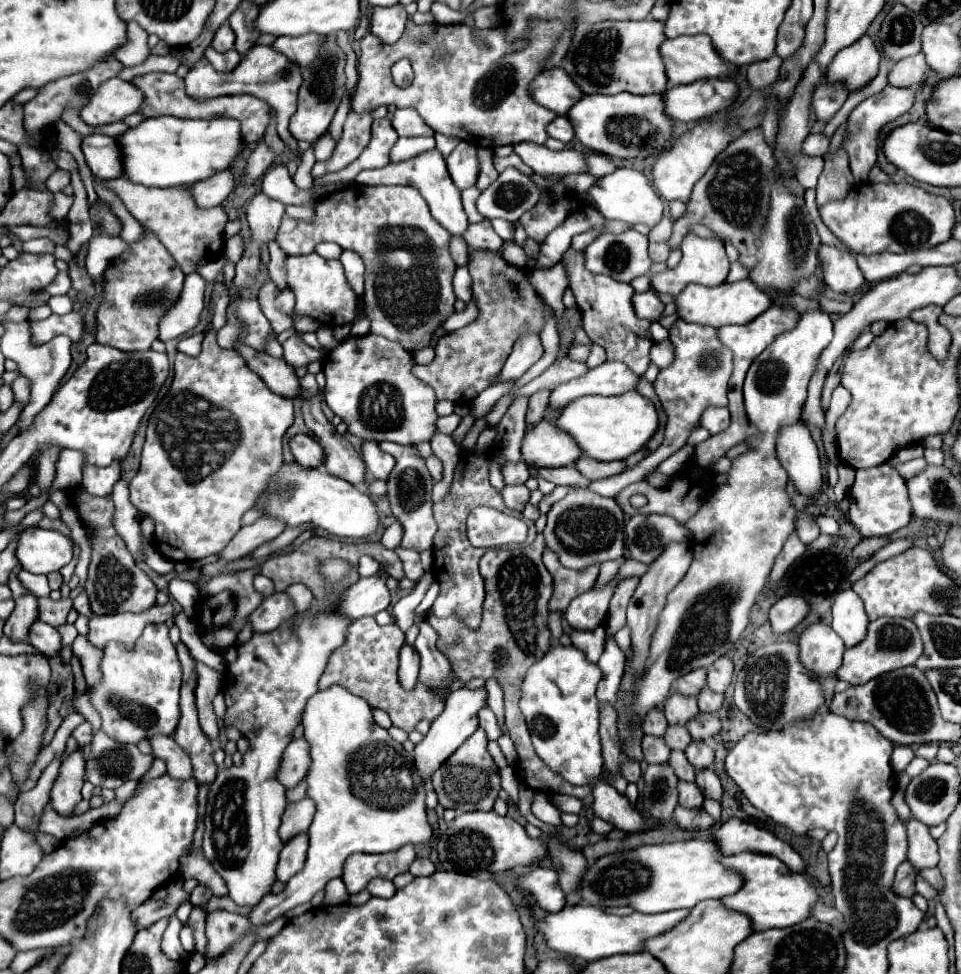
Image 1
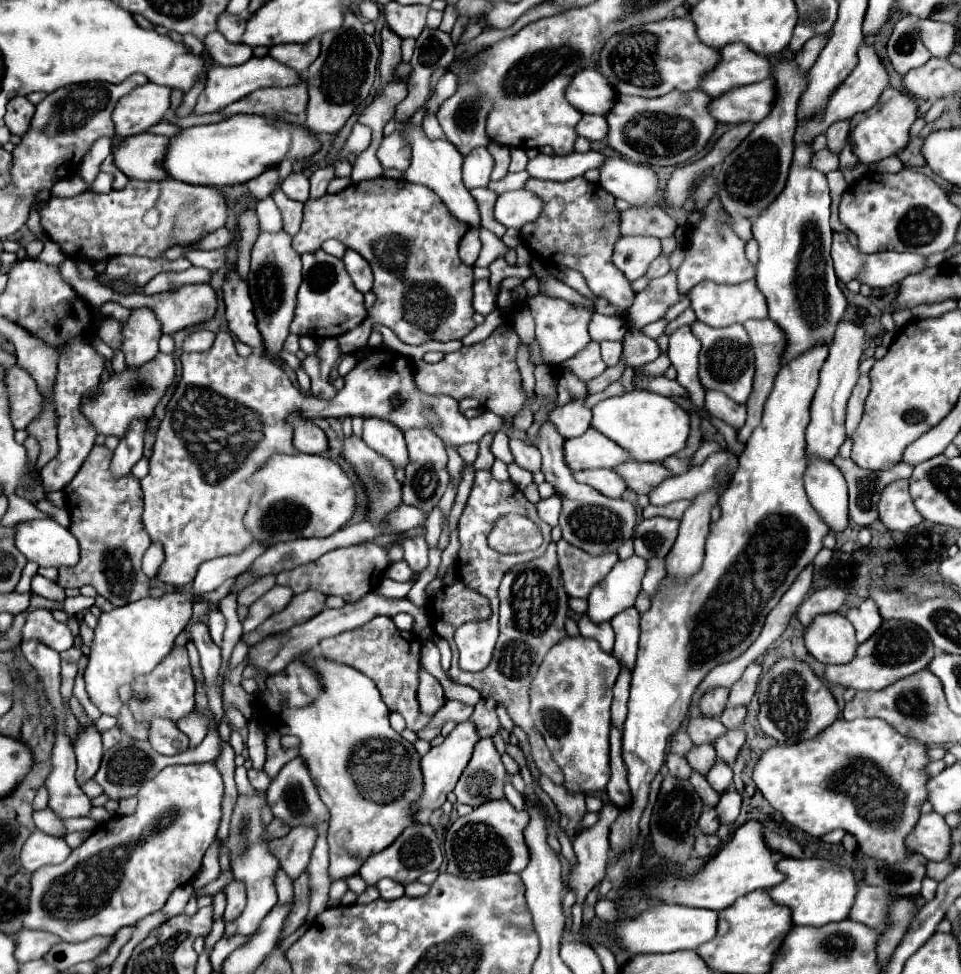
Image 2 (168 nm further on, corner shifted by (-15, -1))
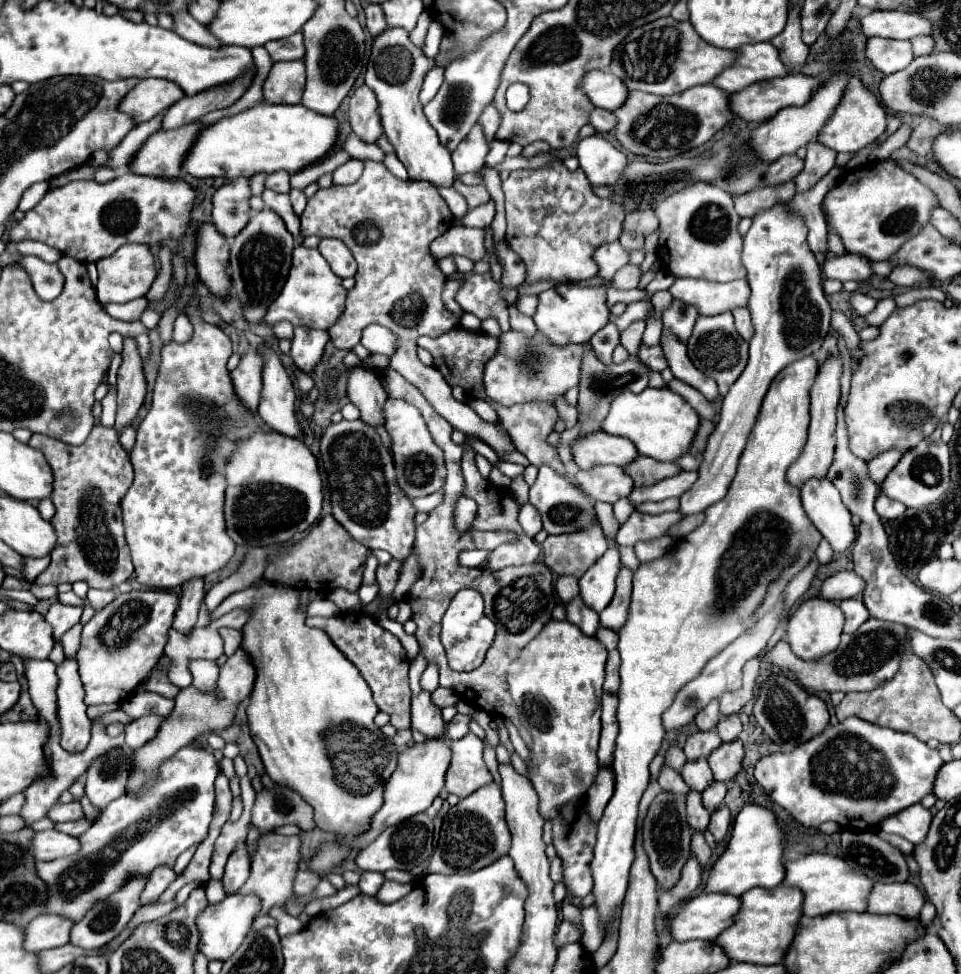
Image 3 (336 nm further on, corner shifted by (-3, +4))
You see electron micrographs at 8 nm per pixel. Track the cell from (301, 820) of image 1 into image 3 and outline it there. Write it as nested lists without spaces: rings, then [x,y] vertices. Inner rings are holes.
[[[273,833],[273,835],[267,835],[261,839],[261,845],[253,855],[251,875],[243,883],[243,887],[239,891],[235,891],[239,895],[255,895],[261,899],[261,911],[255,917],[267,915],[273,907],[285,907],[285,903],[293,897],[293,877],[295,877],[297,865],[299,865],[299,847],[301,847],[301,841],[297,835],[285,837],[285,835]]]

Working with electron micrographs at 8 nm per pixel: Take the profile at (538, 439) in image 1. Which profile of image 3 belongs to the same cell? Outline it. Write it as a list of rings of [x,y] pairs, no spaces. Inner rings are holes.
[[[603,431],[593,433],[589,437],[575,439],[571,451],[575,463],[581,469],[603,465],[603,463],[627,467],[627,463],[631,463],[631,459],[639,455],[639,451],[635,451],[635,445],[627,437],[611,437]]]

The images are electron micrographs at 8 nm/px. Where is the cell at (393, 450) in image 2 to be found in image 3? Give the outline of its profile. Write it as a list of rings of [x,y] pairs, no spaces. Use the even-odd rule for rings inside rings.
[[[361,365],[349,367],[349,371],[347,395],[351,403],[359,407],[361,419],[373,427],[383,423],[383,403],[387,401],[387,393],[381,385],[381,379]]]

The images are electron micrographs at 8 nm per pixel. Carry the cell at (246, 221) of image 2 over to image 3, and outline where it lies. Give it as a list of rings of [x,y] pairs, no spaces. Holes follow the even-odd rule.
[[[235,179],[213,193],[211,219],[225,237],[237,235],[249,223],[249,179]]]

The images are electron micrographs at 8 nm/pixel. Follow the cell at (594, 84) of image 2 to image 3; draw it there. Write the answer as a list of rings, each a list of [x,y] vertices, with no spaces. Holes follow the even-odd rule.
[[[609,71],[587,73],[581,81],[581,89],[593,101],[593,105],[609,111],[621,107],[629,95],[629,89],[621,83],[621,79],[615,79],[615,75],[611,75]]]

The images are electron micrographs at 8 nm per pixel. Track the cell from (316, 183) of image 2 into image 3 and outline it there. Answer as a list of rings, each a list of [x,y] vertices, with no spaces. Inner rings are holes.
[[[291,191],[289,193],[289,197],[291,197],[291,205],[293,205],[293,211],[295,211],[295,215],[301,215],[303,213],[303,209],[305,209],[305,203],[307,203],[307,197],[305,197],[305,193],[303,191]]]

